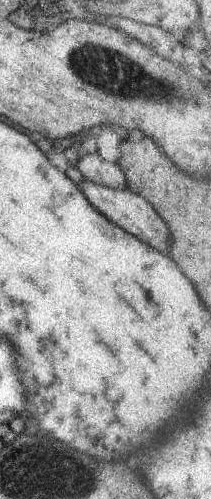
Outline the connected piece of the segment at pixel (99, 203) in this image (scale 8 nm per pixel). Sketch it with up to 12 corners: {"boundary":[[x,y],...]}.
{"boundary":[[78,185],[109,221],[167,252],[169,230],[153,206],[128,189]]}

